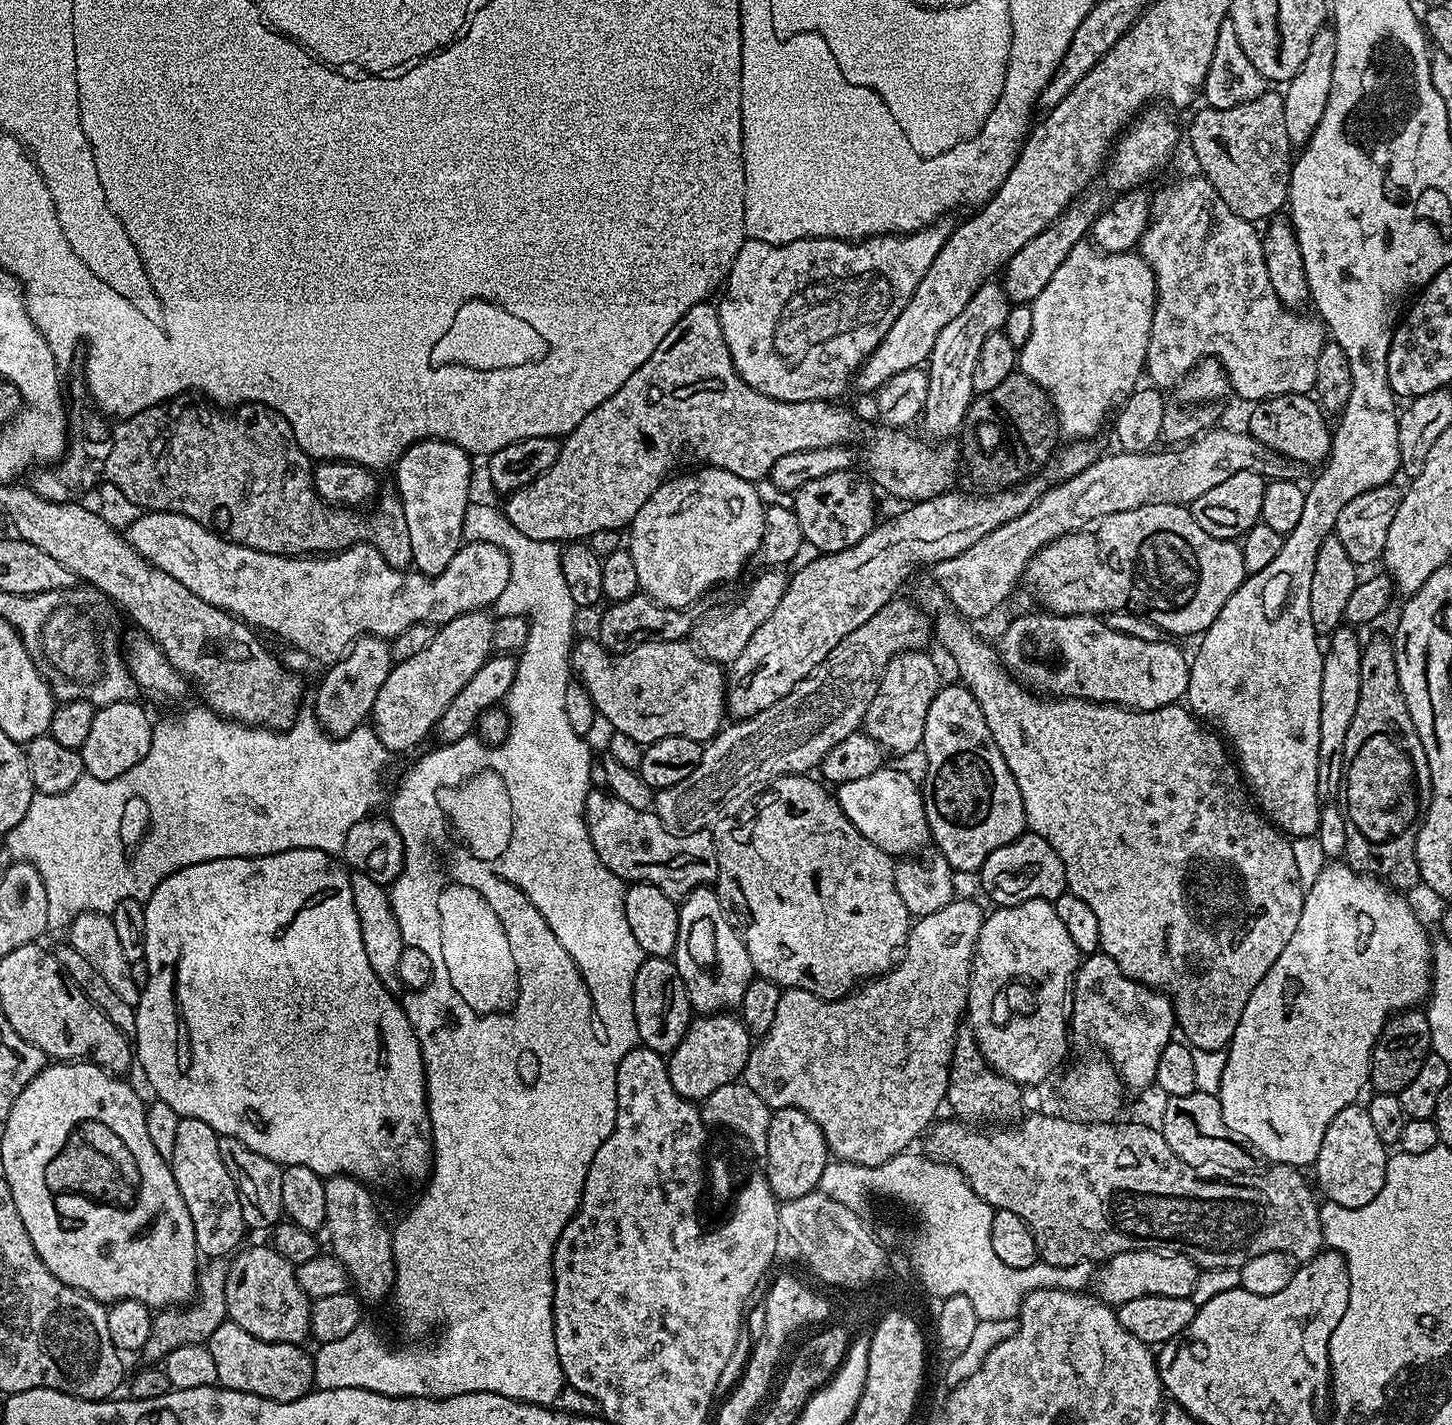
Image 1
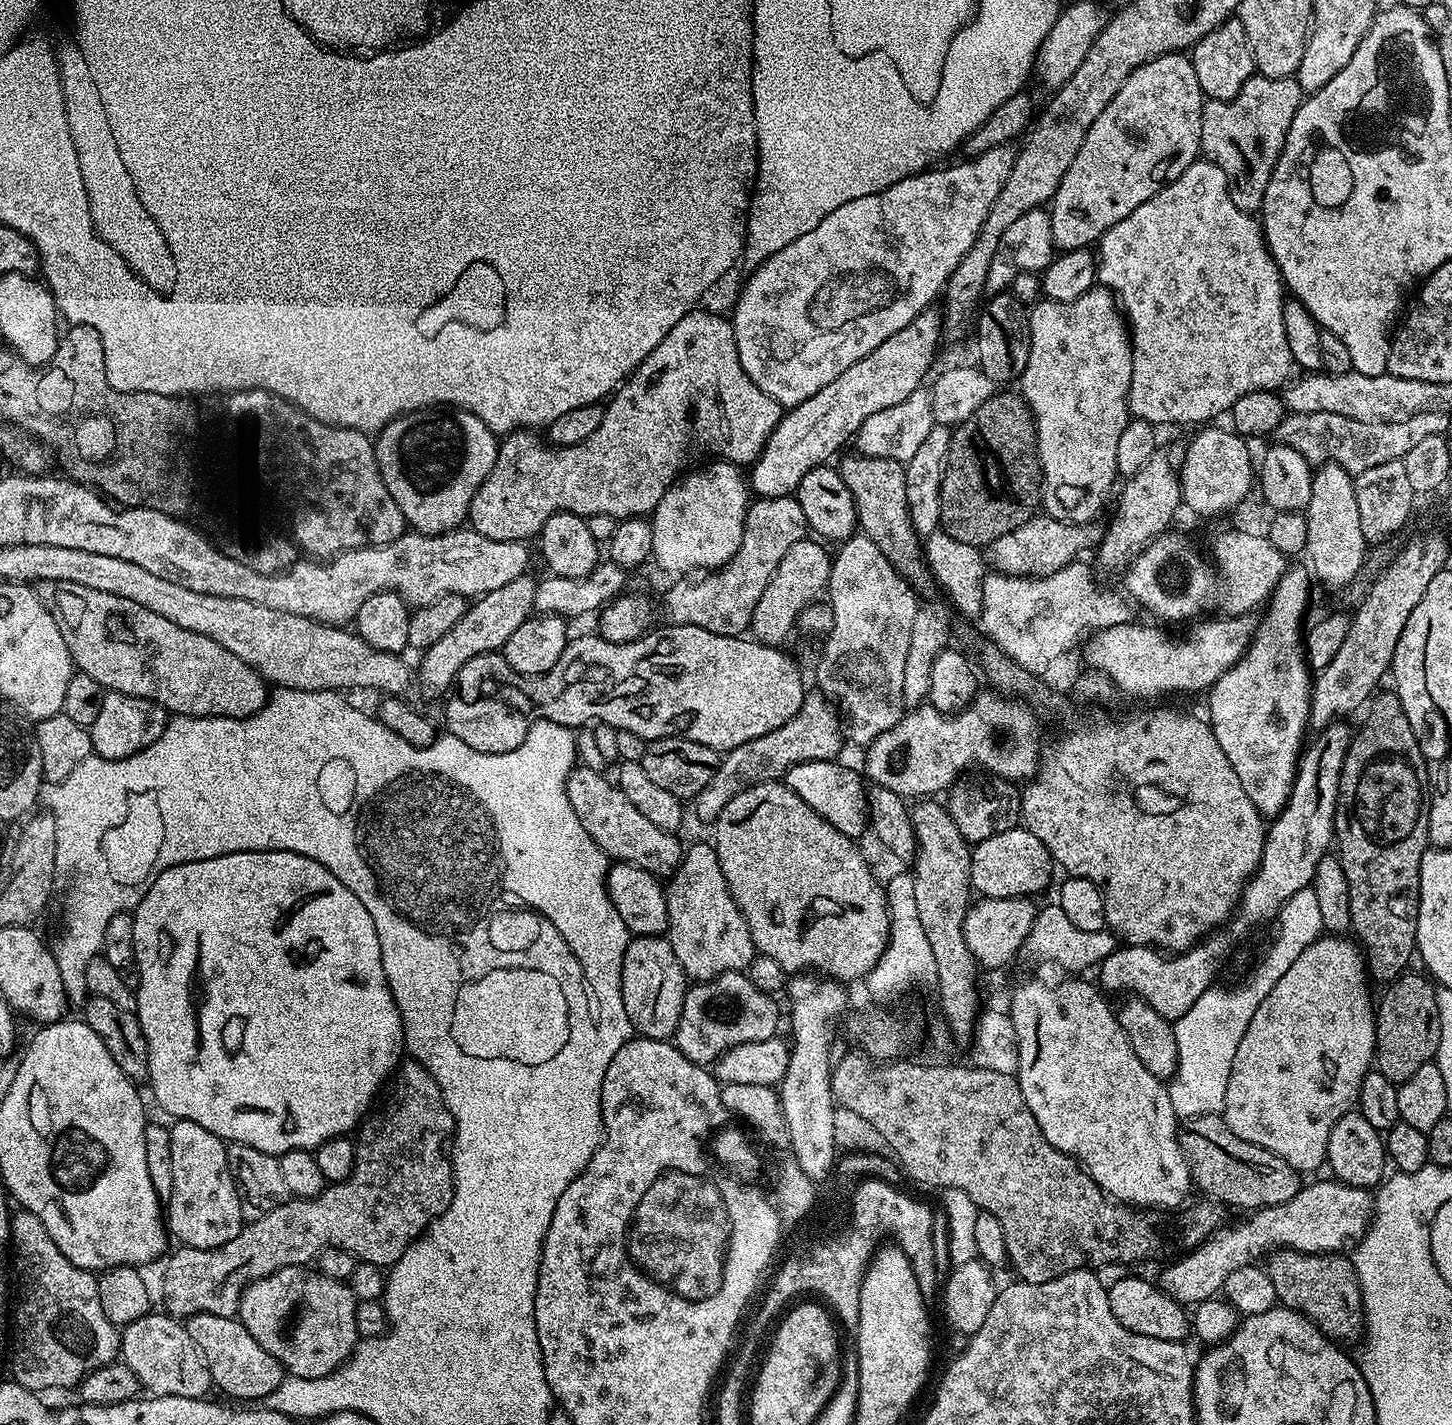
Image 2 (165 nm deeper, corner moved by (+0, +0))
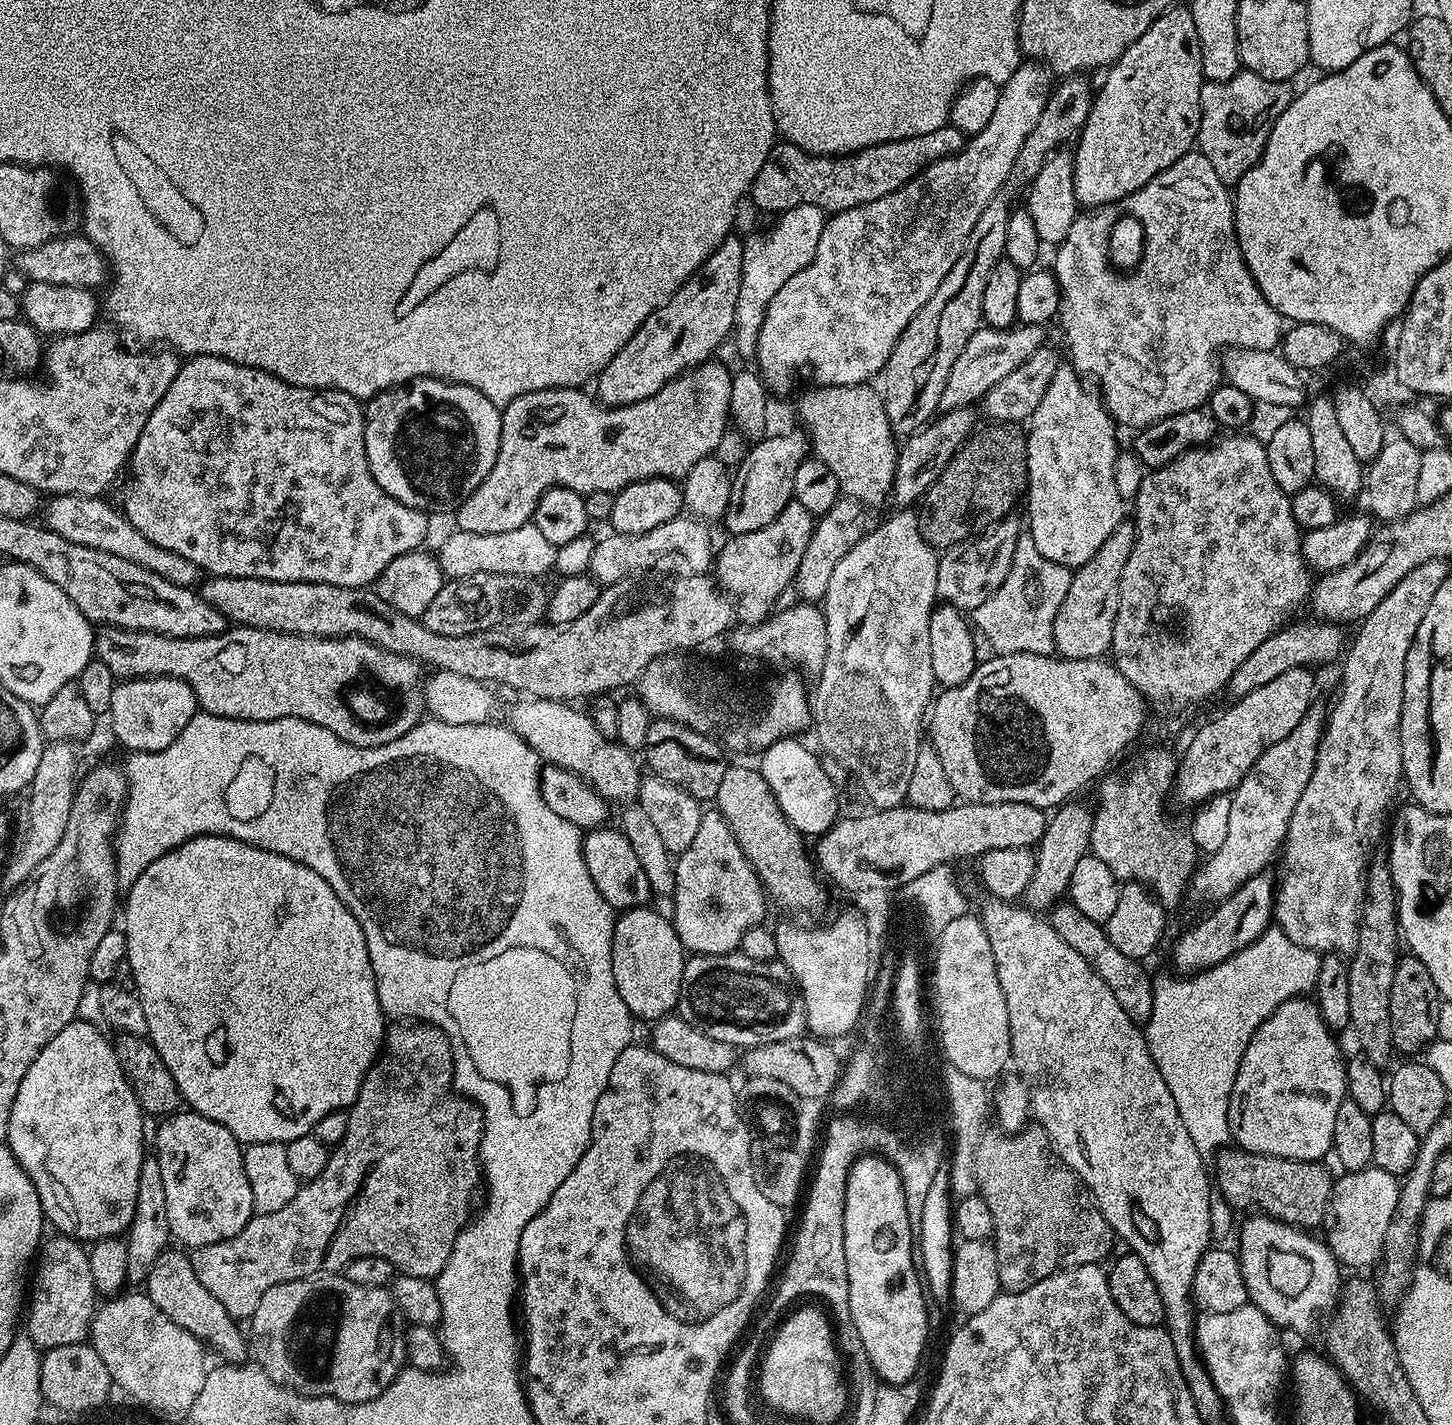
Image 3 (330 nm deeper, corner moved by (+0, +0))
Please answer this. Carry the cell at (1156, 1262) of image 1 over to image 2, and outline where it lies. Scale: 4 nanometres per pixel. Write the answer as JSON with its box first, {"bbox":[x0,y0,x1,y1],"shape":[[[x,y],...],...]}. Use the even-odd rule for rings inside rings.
{"bbox":[1158,1178,1374,1306],"shape":[[[1335,1178],[1316,1180],[1313,1184],[1305,1183],[1290,1198],[1290,1202],[1282,1202],[1278,1206],[1257,1208],[1245,1220],[1237,1224],[1222,1226],[1215,1234],[1208,1237],[1203,1244],[1191,1249],[1181,1260],[1176,1260],[1158,1277],[1158,1283],[1167,1296],[1172,1296],[1179,1304],[1195,1306],[1203,1300],[1210,1300],[1221,1295],[1226,1278],[1234,1274],[1234,1270],[1242,1270],[1242,1266],[1256,1264],[1261,1258],[1282,1249],[1293,1248],[1295,1252],[1311,1252],[1313,1254],[1340,1254],[1359,1244],[1360,1239],[1368,1231],[1374,1215],[1374,1196],[1367,1188],[1355,1188],[1349,1184],[1341,1184]]]}

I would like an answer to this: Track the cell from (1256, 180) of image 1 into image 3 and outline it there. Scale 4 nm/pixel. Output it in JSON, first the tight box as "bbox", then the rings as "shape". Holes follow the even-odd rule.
{"bbox":[1196,70,1294,185],"shape":[[[1242,70],[1226,82],[1209,80],[1200,88],[1200,129],[1196,135],[1198,151],[1210,162],[1210,166],[1214,166],[1214,174],[1218,174],[1224,184],[1236,185],[1246,174],[1246,170],[1259,162],[1270,138],[1270,130],[1274,130],[1274,122],[1278,122],[1282,110],[1290,106],[1294,95],[1292,86],[1287,80],[1267,80],[1253,72]]]}

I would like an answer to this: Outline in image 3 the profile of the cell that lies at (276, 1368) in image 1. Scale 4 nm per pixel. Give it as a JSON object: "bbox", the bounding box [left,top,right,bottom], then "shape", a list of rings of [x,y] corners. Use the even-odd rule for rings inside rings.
{"bbox":[146,1247,250,1363],"shape":[[[175,1247],[164,1251],[150,1270],[146,1281],[146,1295],[150,1302],[154,1302],[154,1306],[158,1306],[162,1314],[170,1318],[170,1322],[178,1322],[182,1330],[194,1334],[211,1351],[213,1348],[223,1363],[245,1363],[250,1356],[250,1340],[245,1329],[243,1332],[236,1317],[228,1313],[226,1306],[222,1306],[222,1302],[218,1302],[218,1298],[214,1298],[214,1294],[210,1294],[202,1282],[198,1282],[198,1274],[194,1274],[189,1253]]]}

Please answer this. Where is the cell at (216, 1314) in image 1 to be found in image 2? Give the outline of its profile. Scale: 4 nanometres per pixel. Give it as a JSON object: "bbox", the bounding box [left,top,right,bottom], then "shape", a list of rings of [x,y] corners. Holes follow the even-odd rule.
{"bbox":[163,1060,456,1318],"shape":[[[406,1060],[397,1067],[390,1080],[390,1089],[391,1088],[392,1096],[381,1112],[378,1113],[377,1116],[375,1116],[375,1114],[369,1115],[367,1119],[359,1125],[358,1133],[360,1132],[360,1140],[358,1139],[358,1143],[356,1144],[356,1157],[352,1163],[352,1173],[344,1180],[329,1183],[323,1192],[319,1192],[319,1194],[312,1196],[309,1200],[299,1198],[289,1198],[285,1200],[282,1206],[270,1210],[270,1214],[266,1214],[257,1220],[247,1221],[244,1227],[241,1228],[238,1238],[230,1238],[230,1242],[226,1242],[222,1246],[218,1246],[217,1248],[177,1247],[177,1252],[174,1253],[172,1257],[169,1255],[167,1259],[163,1261],[163,1264],[165,1263],[163,1311],[173,1318],[197,1316],[200,1312],[212,1312],[215,1316],[235,1317],[240,1310],[242,1294],[253,1280],[274,1274],[286,1266],[294,1266],[295,1264],[301,1266],[311,1265],[313,1261],[319,1257],[320,1251],[326,1247],[350,1250],[356,1255],[357,1261],[366,1264],[379,1264],[381,1266],[396,1264],[398,1258],[402,1258],[402,1254],[410,1245],[427,1230],[428,1225],[443,1214],[446,1210],[446,1206],[450,1206],[450,1198],[452,1197],[452,1153],[450,1151],[450,1141],[455,1133],[456,1123],[441,1096],[440,1088],[434,1082],[434,1078],[416,1061]]]}

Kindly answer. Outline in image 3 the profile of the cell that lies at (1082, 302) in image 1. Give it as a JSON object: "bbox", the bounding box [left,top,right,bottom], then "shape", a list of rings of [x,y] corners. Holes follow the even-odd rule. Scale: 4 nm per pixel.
{"bbox":[1026,366,1126,570],"shape":[[[1071,366],[1057,367],[1054,378],[1050,378],[1050,386],[1046,386],[1046,394],[1042,394],[1042,402],[1038,402],[1038,410],[1034,410],[1034,414],[1026,424],[1026,439],[1028,442],[1028,482],[1026,485],[1028,524],[1026,520],[1026,532],[1027,535],[1034,538],[1034,546],[1038,550],[1038,554],[1042,554],[1042,558],[1046,558],[1050,562],[1058,562],[1073,570],[1082,567],[1086,562],[1090,562],[1090,558],[1094,558],[1094,554],[1098,554],[1098,546],[1102,546],[1102,542],[1106,542],[1106,538],[1114,532],[1119,524],[1125,523],[1126,520],[1126,516],[1124,516],[1126,501],[1121,498],[1114,486],[1114,462],[1118,451],[1118,445],[1116,445],[1118,425],[1107,408],[1102,406],[1101,397],[1093,389],[1092,393],[1083,382],[1085,383],[1081,373],[1077,372],[1075,368]]]}

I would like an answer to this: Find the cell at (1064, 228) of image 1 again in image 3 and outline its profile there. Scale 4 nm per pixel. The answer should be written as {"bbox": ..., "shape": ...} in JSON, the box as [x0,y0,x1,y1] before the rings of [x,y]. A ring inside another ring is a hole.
{"bbox":[1072,6,1206,210],"shape":[[[1177,6],[1169,8],[1150,26],[1150,30],[1146,30],[1146,34],[1142,34],[1142,38],[1138,38],[1138,42],[1134,42],[1128,47],[1119,60],[1107,69],[1108,77],[1104,80],[1104,85],[1098,88],[1095,93],[1092,109],[1086,118],[1084,127],[1081,128],[1078,139],[1075,141],[1074,155],[1072,165],[1074,166],[1074,194],[1076,195],[1077,205],[1084,210],[1095,210],[1105,206],[1116,206],[1116,203],[1127,201],[1130,194],[1134,194],[1142,186],[1146,186],[1146,182],[1150,182],[1150,178],[1154,178],[1158,174],[1162,174],[1162,170],[1166,170],[1170,166],[1174,166],[1174,162],[1178,162],[1178,158],[1182,158],[1187,152],[1193,151],[1194,145],[1197,143],[1196,135],[1200,129],[1200,88],[1206,83],[1202,74],[1202,50],[1198,46],[1198,34],[1194,30],[1194,22],[1192,21],[1192,9],[1188,6]]]}

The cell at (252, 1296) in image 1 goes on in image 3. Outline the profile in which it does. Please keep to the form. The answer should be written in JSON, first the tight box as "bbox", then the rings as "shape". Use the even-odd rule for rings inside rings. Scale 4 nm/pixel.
{"bbox":[250,1274,405,1404],"shape":[[[317,1274],[306,1280],[291,1280],[270,1286],[250,1317],[250,1352],[255,1363],[276,1384],[305,1396],[329,1396],[357,1404],[378,1398],[405,1367],[405,1337],[392,1332],[384,1320],[394,1314],[392,1293],[387,1287],[358,1286],[342,1274]]]}

